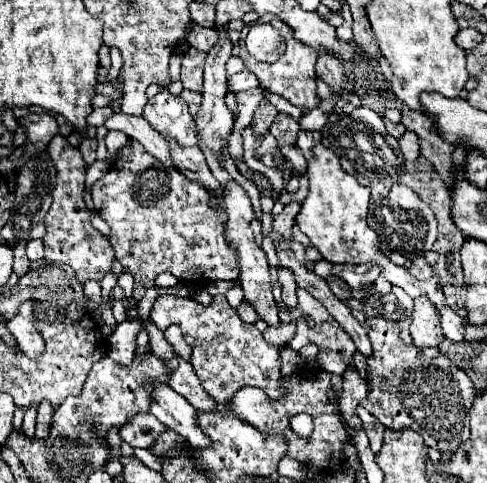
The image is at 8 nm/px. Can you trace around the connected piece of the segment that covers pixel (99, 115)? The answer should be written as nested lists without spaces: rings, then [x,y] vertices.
[[[109,104],[109,106],[103,106],[103,108],[95,108],[95,110],[89,114],[87,122],[89,122],[89,126],[103,126],[105,120],[111,118],[111,116],[113,116],[113,108],[111,108],[111,104]]]

